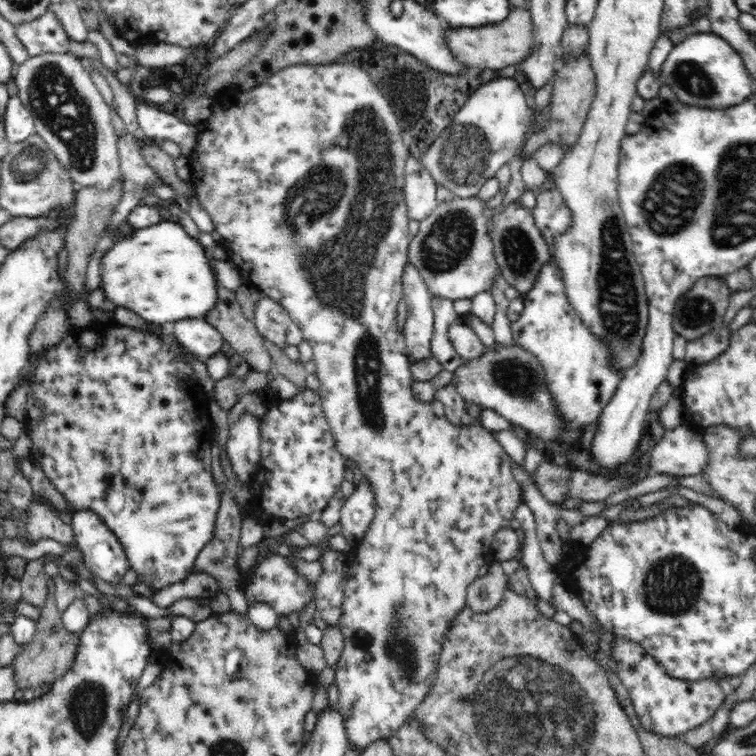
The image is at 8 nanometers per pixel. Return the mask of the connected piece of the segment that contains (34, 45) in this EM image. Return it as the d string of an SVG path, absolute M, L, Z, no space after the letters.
M50 4L46 12L30 22L16 25L16 37L22 41L28 55L40 56L44 53L71 53L72 39L64 30L63 24Z

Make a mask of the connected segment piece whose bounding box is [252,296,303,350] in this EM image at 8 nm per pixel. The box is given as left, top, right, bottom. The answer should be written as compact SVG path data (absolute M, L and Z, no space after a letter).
M261 297L256 302L252 321L258 333L281 350L287 346L297 347L303 340L301 329L286 313L286 310L268 297Z

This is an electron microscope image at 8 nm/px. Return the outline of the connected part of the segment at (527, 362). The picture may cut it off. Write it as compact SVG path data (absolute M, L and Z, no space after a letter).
M514 341L512 346L498 343L496 352L486 349L479 357L463 360L452 373L452 386L467 403L474 403L483 409L492 409L511 422L521 426L541 443L558 440L562 434L564 421L557 414L552 393L546 384L546 371L538 364L538 359L528 350L523 350Z

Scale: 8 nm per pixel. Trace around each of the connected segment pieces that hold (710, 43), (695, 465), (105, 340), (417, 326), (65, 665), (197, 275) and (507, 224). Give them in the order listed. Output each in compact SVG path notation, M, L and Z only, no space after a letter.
M714 32L688 35L672 47L663 63L661 80L686 104L723 109L744 102L754 92L753 78L742 57Z
M679 426L668 429L652 448L649 466L658 474L685 477L700 474L708 462L708 447L702 431Z
M102 320L88 330L74 330L58 346L45 351L42 358L38 360L32 380L33 385L28 394L27 416L24 421L28 423L33 445L27 458L34 464L40 463L47 480L55 490L60 491L73 510L90 509L100 515L102 521L123 545L131 568L138 573L138 581L143 582L154 592L174 582L180 582L192 573L195 558L212 538L220 508L221 494L212 478L210 457L210 447L215 442L212 435L214 424L207 406L209 401L207 393L189 363L193 358L194 355L176 341L174 334L163 336L161 339L148 331Z
M406 264L402 276L403 299L406 301L408 313L406 316L403 333L405 334L408 355L412 362L421 361L432 357L431 339L434 334L434 312L430 291L418 269Z
M49 581L49 595L43 607L39 607L40 616L36 623L36 634L32 642L24 646L24 650L17 654L11 666L14 667L15 686L26 690L42 686L45 682L52 684L58 677L66 674L74 664L76 650L78 650L79 634L72 633L64 627L62 611L57 609L54 598L54 584Z
M161 220L154 226L135 229L133 233L115 240L100 260L104 296L116 307L121 306L135 312L154 326L187 318L205 318L218 304L217 276L208 266L205 253L199 239L190 237L180 222Z
M517 201L511 202L497 216L494 224L496 228L492 230L491 239L499 273L509 285L524 294L532 290L542 266L550 262L549 248L542 233L536 228L531 209L520 206Z

